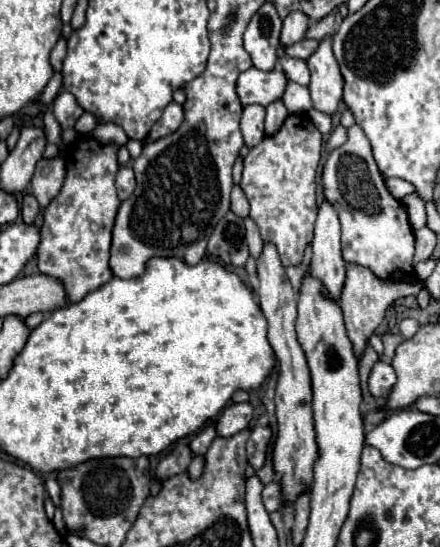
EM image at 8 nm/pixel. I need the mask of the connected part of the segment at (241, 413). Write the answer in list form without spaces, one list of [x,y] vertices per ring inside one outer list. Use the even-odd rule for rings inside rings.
[[[249,402],[243,404],[229,404],[217,420],[217,434],[219,436],[233,436],[247,428],[249,420],[253,418],[253,406]]]

